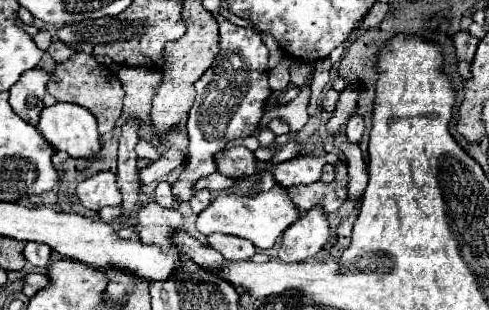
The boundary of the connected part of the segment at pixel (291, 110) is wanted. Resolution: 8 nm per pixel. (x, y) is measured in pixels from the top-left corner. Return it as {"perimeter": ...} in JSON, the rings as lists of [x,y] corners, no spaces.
{"perimeter":[[[301,87],[301,93],[287,105],[271,107],[265,111],[259,129],[265,129],[271,119],[285,119],[290,126],[290,133],[299,132],[299,129],[309,121],[307,117],[307,103],[309,103],[309,87]]]}

